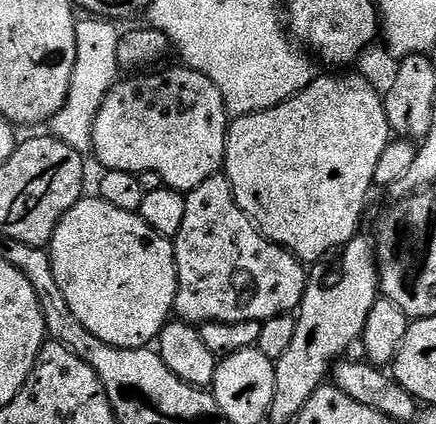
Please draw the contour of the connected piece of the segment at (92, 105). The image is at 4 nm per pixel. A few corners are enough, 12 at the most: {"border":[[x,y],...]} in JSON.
{"border":[[78,19],[75,70],[52,135],[85,154],[119,79],[122,29]]}

